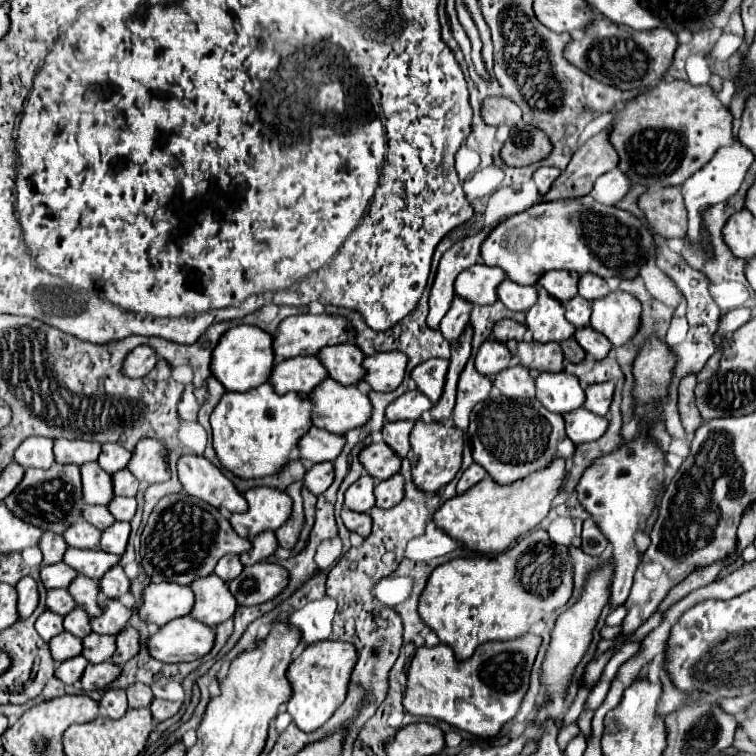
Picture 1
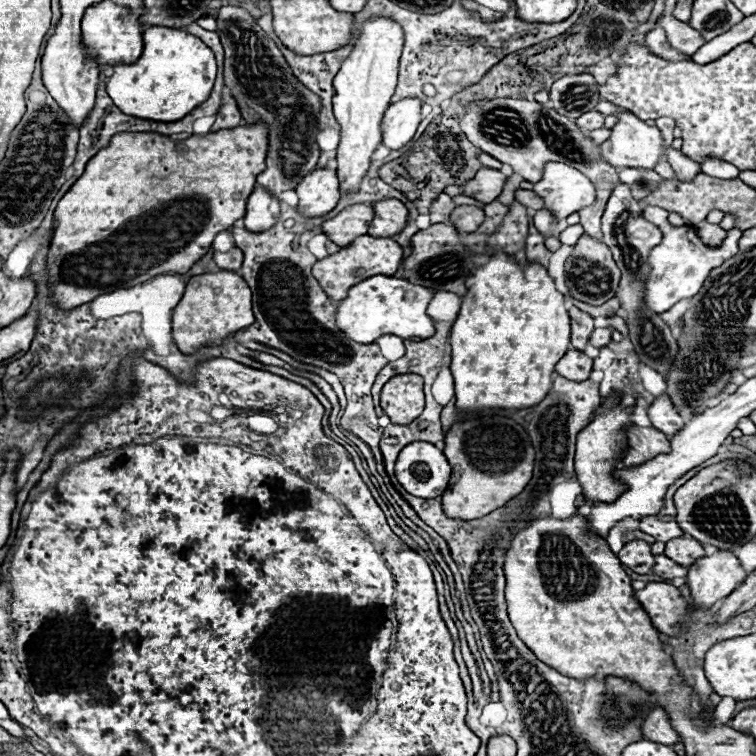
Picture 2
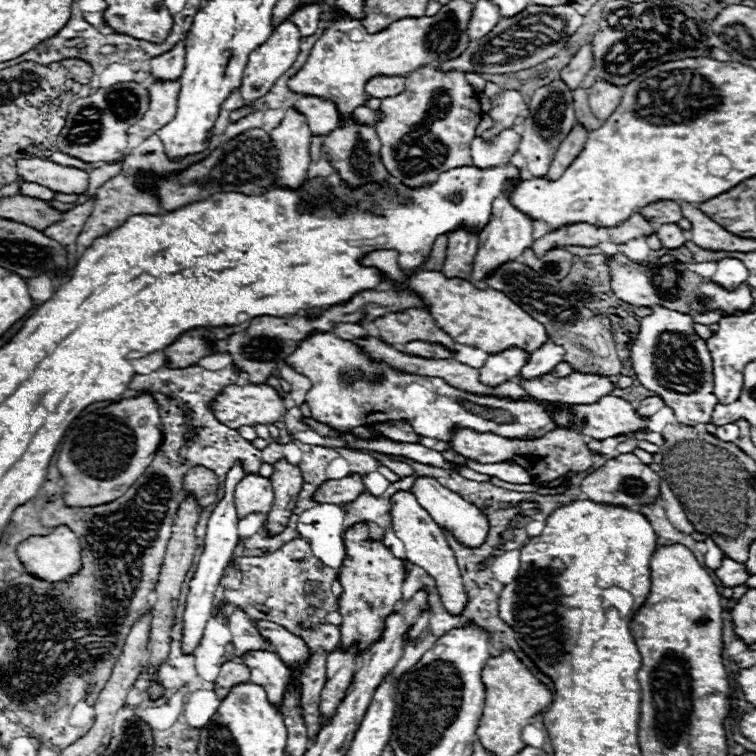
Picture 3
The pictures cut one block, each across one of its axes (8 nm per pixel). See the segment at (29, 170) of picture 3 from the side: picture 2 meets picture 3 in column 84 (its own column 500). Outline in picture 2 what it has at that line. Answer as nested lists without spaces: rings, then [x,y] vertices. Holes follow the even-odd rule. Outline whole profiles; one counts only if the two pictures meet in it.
[[[482,168],[476,172],[476,176],[470,182],[460,184],[460,188],[462,188],[462,194],[472,196],[482,204],[490,204],[502,192],[504,180],[506,180],[506,176],[500,170]]]

